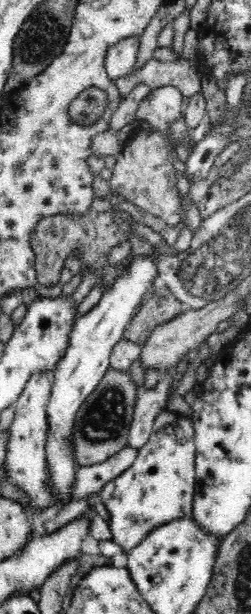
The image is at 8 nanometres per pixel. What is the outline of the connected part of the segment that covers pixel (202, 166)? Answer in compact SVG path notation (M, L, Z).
M228 122L225 125L213 126L215 129L196 144L187 159L187 171L192 177L192 181L208 176L217 155L227 145L225 136L234 130L232 126L228 125Z

